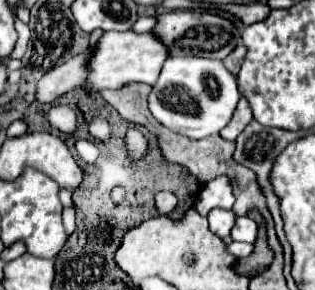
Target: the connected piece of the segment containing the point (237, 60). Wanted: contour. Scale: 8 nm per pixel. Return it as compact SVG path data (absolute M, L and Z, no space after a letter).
M237 45L237 47L235 47L235 51L233 51L229 57L225 57L225 59L223 59L223 63L227 65L227 69L229 69L233 75L237 75L237 73L239 73L239 69L241 69L241 65L243 65L245 55L247 55L247 47Z

